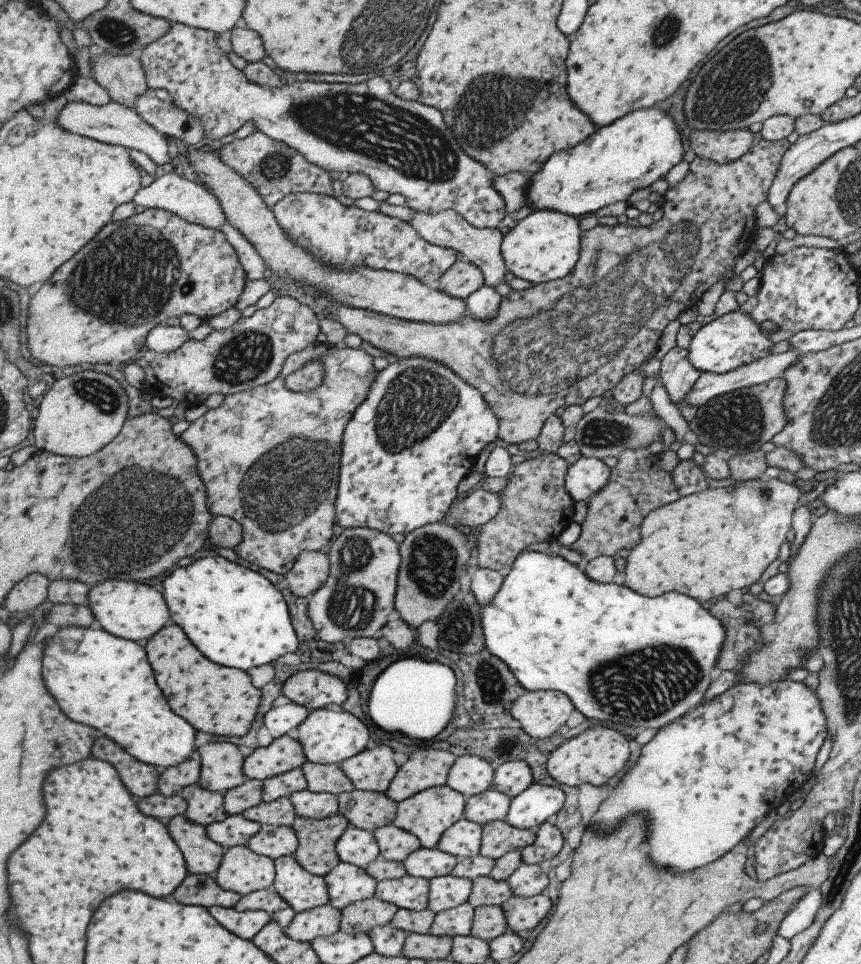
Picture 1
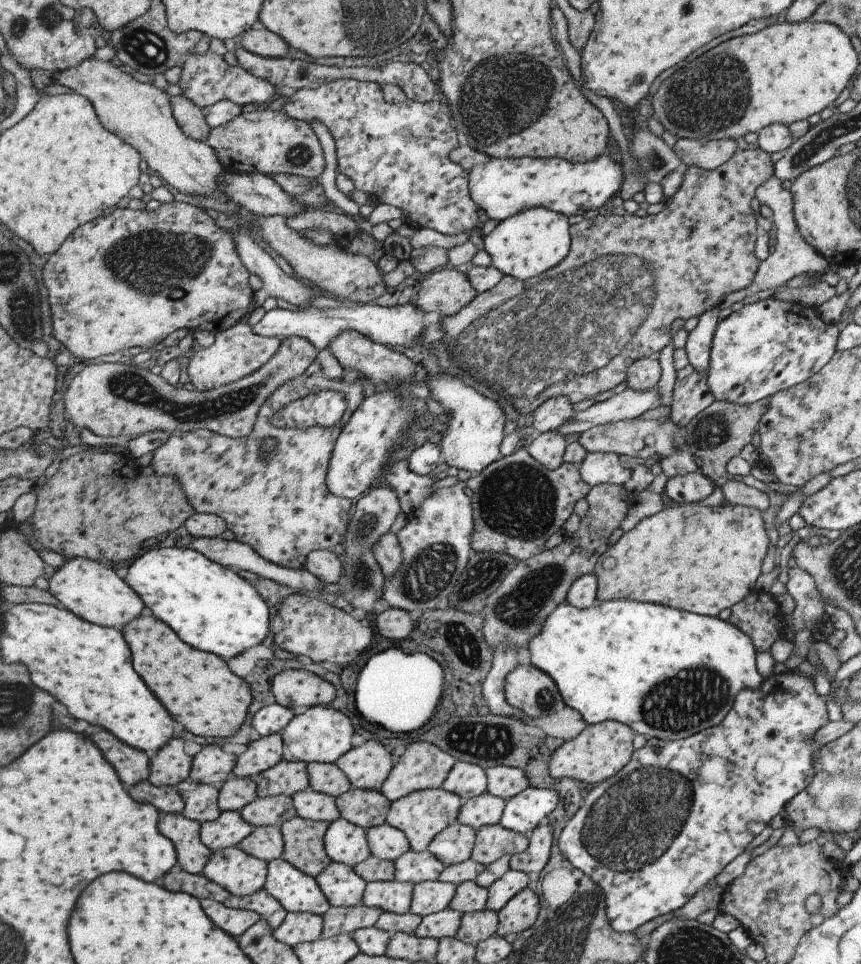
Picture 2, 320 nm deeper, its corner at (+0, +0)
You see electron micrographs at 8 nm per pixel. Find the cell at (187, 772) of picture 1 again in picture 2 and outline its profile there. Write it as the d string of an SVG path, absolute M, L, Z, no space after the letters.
M181 738L171 739L151 756L149 780L155 786L176 786L190 778L190 772L194 766L194 757L187 756L185 744Z

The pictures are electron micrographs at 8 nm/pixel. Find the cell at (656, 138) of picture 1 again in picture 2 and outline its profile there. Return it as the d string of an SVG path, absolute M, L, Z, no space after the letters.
M603 154L591 161L572 163L566 160L551 158L529 157L490 157L485 164L478 164L470 170L470 193L481 208L481 212L493 220L505 221L514 214L533 207L543 207L563 216L583 214L588 210L595 210L609 198L618 194L622 182L621 163L616 164L610 156Z

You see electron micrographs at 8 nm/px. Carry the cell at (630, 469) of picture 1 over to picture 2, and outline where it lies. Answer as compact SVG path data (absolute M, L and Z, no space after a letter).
M594 484L585 496L587 514L580 519L574 533L564 533L560 544L551 549L543 549L526 561L516 561L516 565L501 577L499 586L484 602L481 610L484 641L492 650L504 643L518 650L528 648L531 637L538 634L548 614L556 606L563 604L569 586L583 575L591 575L596 556L608 546L607 538L620 526L634 494L628 493L622 485Z

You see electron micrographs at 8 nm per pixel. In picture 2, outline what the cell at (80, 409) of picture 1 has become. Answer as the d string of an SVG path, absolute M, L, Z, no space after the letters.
M291 335L282 339L278 353L257 372L230 385L211 390L199 390L189 385L178 387L172 385L164 376L153 374L147 367L113 362L113 359L110 362L110 359L105 359L102 363L87 365L71 380L64 397L65 419L72 421L79 430L87 428L99 436L135 436L135 434L139 436L155 431L172 435L177 432L193 433L196 430L207 429L238 439L252 434L260 410L268 398L271 398L279 387L305 373L316 358L317 350L309 339Z

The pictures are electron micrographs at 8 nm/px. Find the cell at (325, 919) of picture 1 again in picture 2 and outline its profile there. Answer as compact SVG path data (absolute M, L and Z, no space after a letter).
M289 913L279 928L274 929L276 939L294 947L324 936L325 918L313 913Z

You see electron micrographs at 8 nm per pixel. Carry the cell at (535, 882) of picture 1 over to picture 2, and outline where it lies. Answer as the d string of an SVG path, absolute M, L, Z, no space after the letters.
M509 868L503 876L494 880L487 889L487 900L484 908L497 912L503 908L510 898L513 898L517 892L526 888L529 877L527 873L514 871Z

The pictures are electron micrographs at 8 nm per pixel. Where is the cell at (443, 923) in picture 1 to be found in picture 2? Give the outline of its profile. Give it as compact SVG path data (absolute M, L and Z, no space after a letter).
M449 908L423 917L415 934L420 937L456 937L461 928L462 914Z

